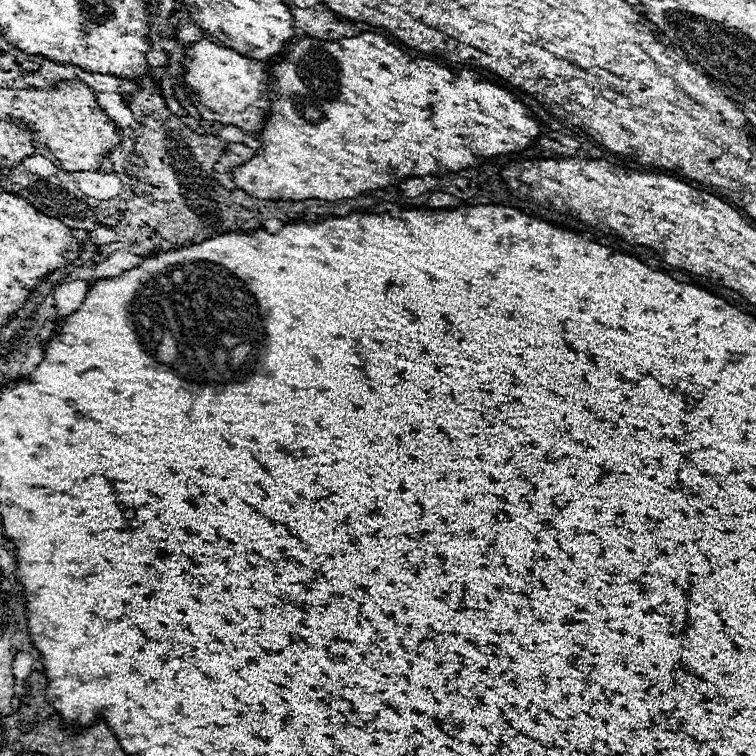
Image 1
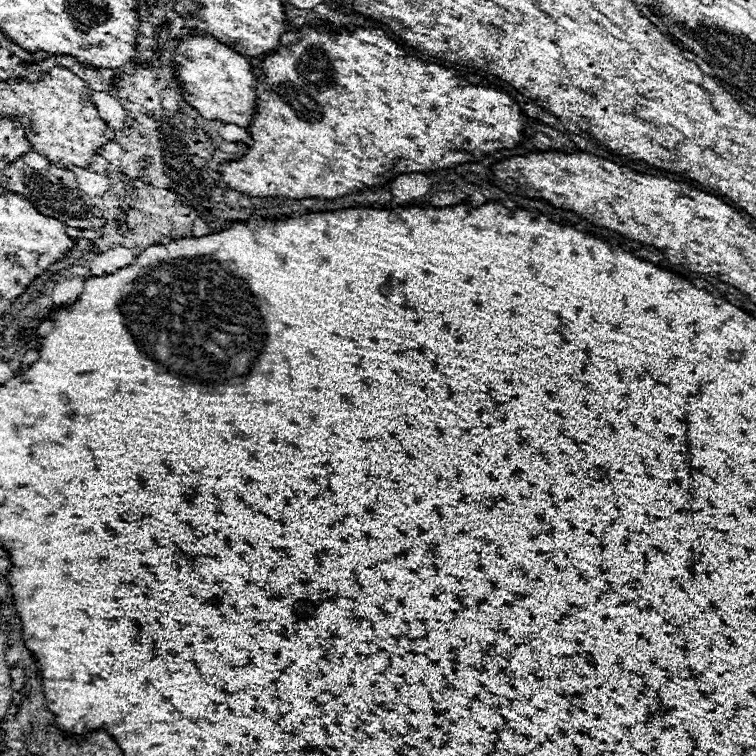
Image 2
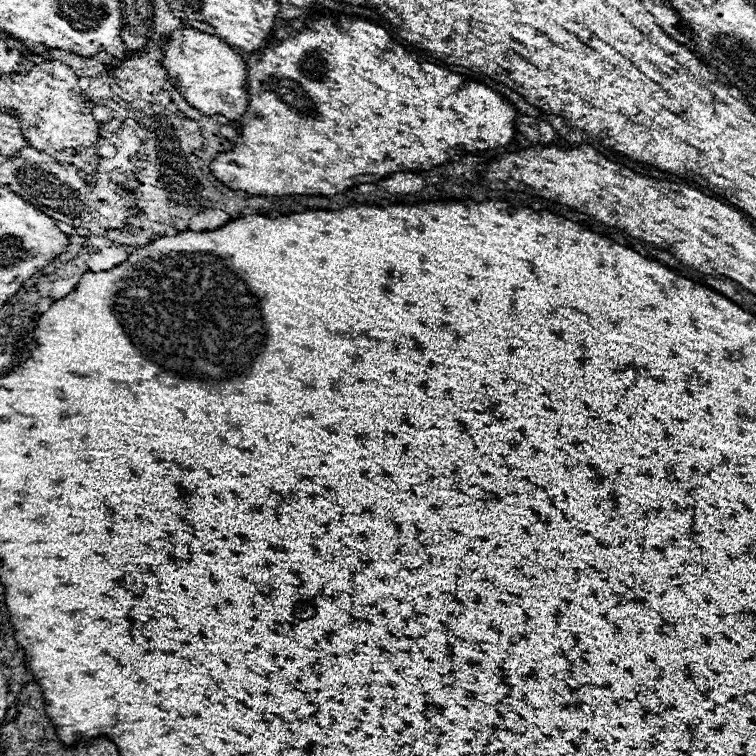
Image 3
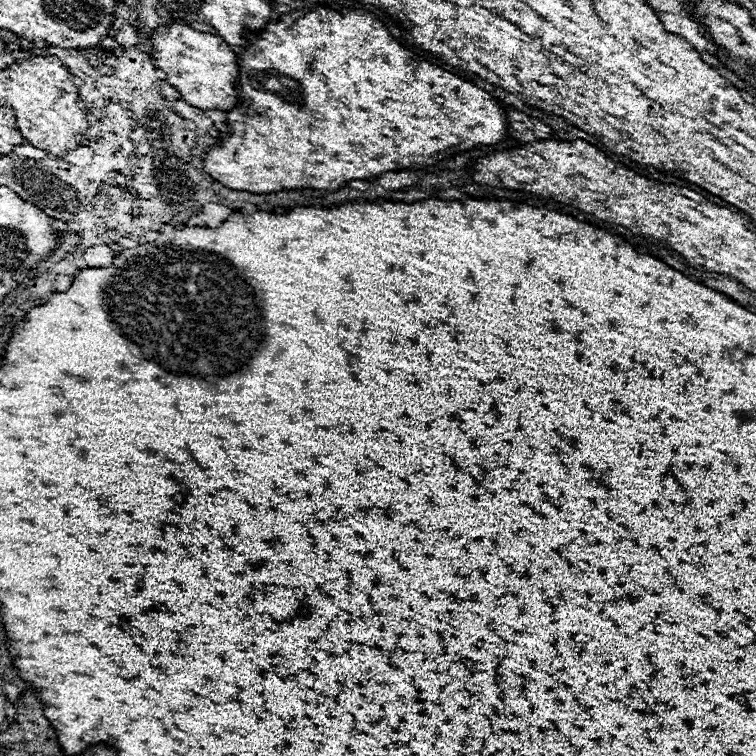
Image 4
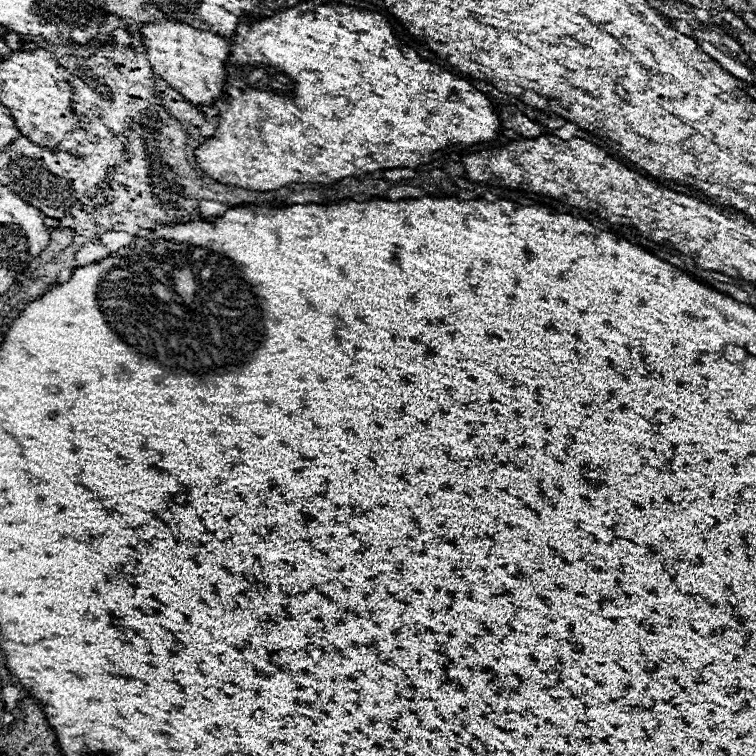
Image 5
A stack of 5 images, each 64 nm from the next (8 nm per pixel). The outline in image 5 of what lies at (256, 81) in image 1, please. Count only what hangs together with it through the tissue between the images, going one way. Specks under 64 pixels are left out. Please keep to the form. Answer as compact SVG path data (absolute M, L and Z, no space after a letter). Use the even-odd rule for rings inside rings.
M156 20L144 24L140 28L140 36L146 54L150 56L148 62L152 66L152 72L158 74L162 80L166 80L188 102L192 102L194 106L200 104L212 106L212 102L222 94L224 80L226 80L224 66L230 54L230 44L222 36L170 20Z

